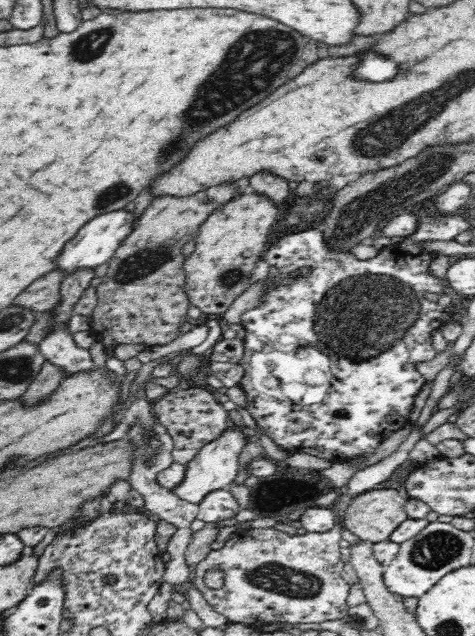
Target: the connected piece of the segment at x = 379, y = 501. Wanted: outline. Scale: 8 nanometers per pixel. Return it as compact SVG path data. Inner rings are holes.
M391 487L359 493L351 498L344 526L360 540L389 541L395 529L408 519L405 501L397 489Z

